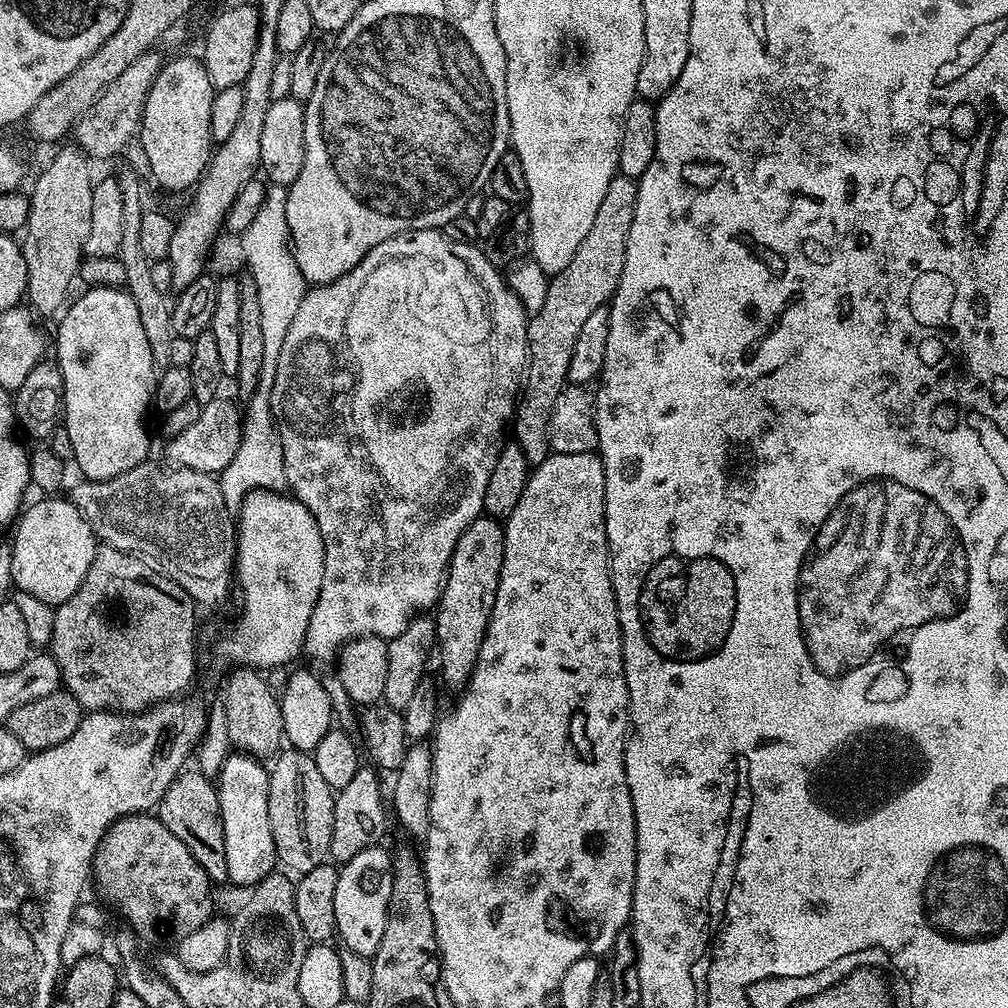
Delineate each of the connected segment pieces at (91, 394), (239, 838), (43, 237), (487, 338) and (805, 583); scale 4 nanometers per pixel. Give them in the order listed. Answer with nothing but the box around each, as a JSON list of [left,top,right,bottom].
[[55,287,156,480],[218,754,277,890],[21,145,93,314],[272,228,529,661],[792,472,968,678]]

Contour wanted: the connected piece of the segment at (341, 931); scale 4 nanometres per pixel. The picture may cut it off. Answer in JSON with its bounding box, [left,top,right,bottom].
[334,846,392,958]

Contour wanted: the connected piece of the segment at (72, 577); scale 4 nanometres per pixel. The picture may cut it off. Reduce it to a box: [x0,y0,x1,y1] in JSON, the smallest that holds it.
[10,498,98,606]

